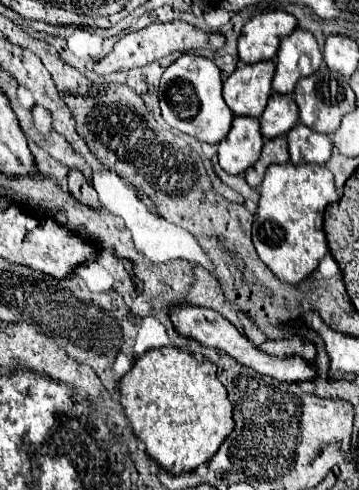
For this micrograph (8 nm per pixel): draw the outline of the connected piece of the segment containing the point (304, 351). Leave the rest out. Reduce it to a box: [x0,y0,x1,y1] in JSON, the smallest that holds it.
[260,337,316,361]

